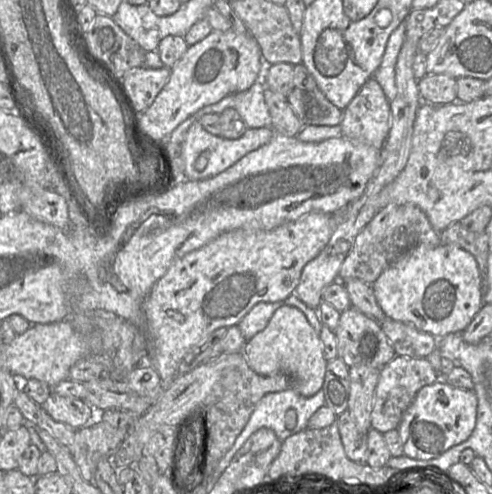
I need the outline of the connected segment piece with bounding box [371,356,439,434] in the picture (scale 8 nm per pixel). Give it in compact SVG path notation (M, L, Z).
M396 356L380 369L371 412L371 428L382 434L397 429L404 412L412 403L418 391L438 380L439 374L433 369L427 358Z

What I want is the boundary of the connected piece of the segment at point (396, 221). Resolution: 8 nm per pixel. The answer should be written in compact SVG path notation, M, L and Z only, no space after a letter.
M390 203L379 209L356 235L353 246L345 257L339 281L357 279L372 285L381 273L399 256L416 246L440 245L440 232L433 228L426 214L413 203Z

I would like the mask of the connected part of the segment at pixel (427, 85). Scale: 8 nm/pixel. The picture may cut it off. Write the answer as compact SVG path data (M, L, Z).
M426 75L418 80L418 88L423 102L433 105L446 105L457 102L456 78L450 75Z

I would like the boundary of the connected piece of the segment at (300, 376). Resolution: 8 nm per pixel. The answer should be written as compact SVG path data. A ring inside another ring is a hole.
M285 304L279 307L266 327L246 340L240 352L249 367L259 375L288 375L294 380L294 388L289 389L297 391L304 397L312 397L323 386L327 366L323 343L306 316L295 307Z

